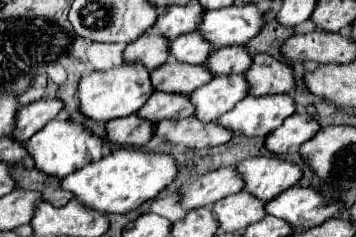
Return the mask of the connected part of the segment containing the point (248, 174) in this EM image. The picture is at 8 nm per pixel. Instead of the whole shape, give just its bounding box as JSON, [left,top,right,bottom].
[237,157,303,201]

